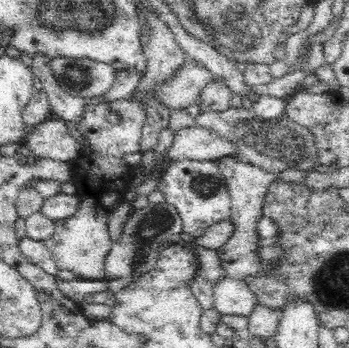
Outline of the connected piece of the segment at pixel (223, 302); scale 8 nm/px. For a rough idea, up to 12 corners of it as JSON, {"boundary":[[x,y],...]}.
{"boundary":[[243,280],[213,286],[221,314],[246,316],[258,303]]}

